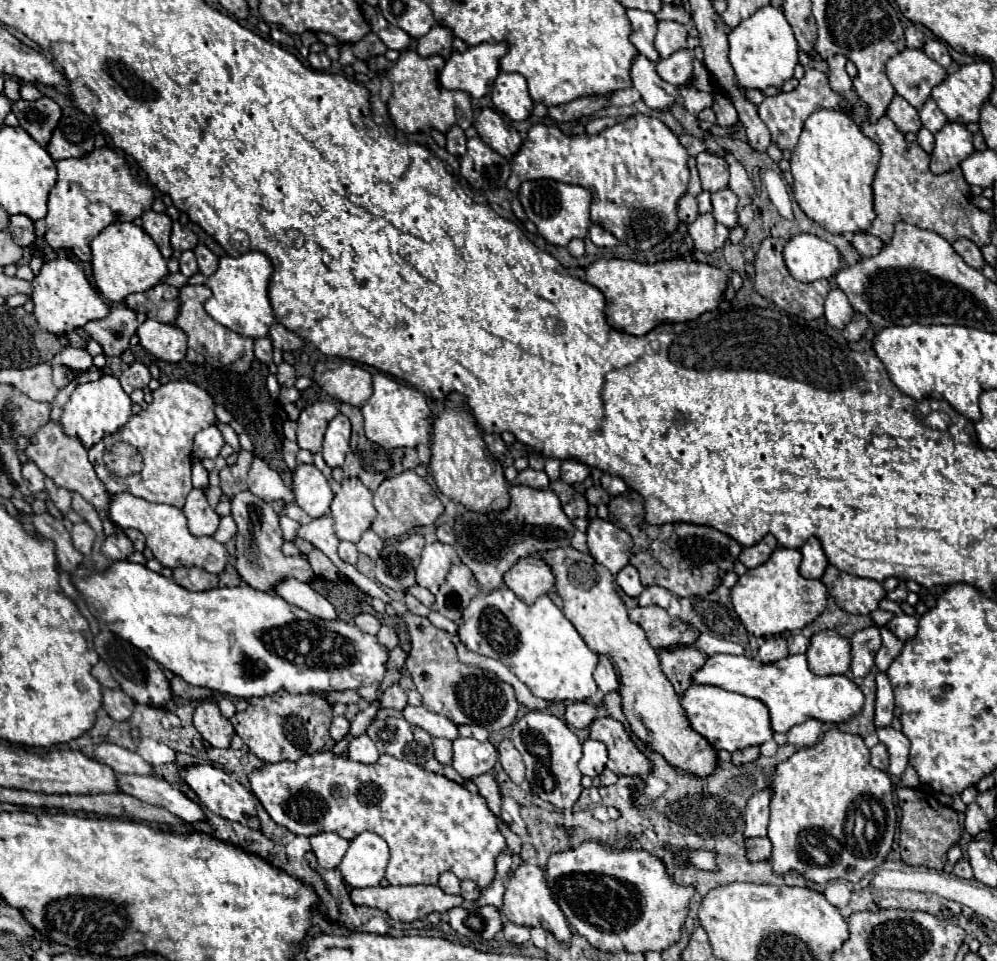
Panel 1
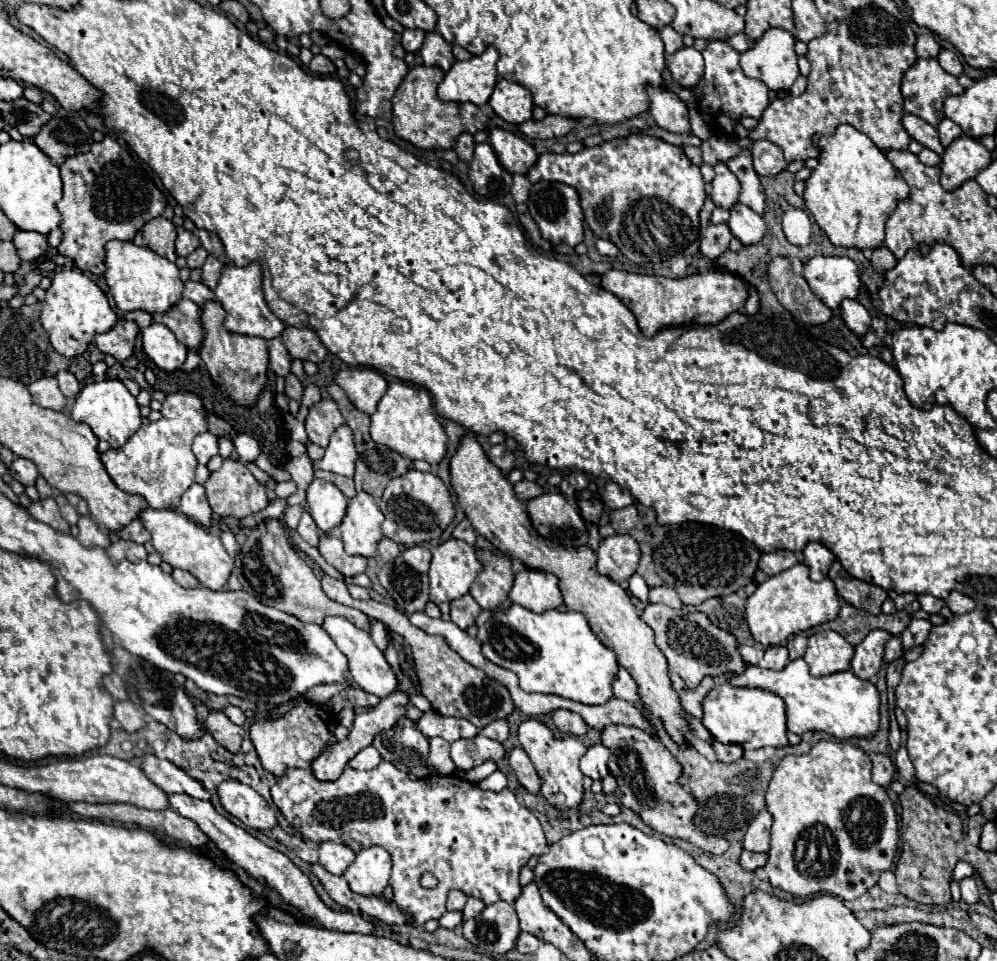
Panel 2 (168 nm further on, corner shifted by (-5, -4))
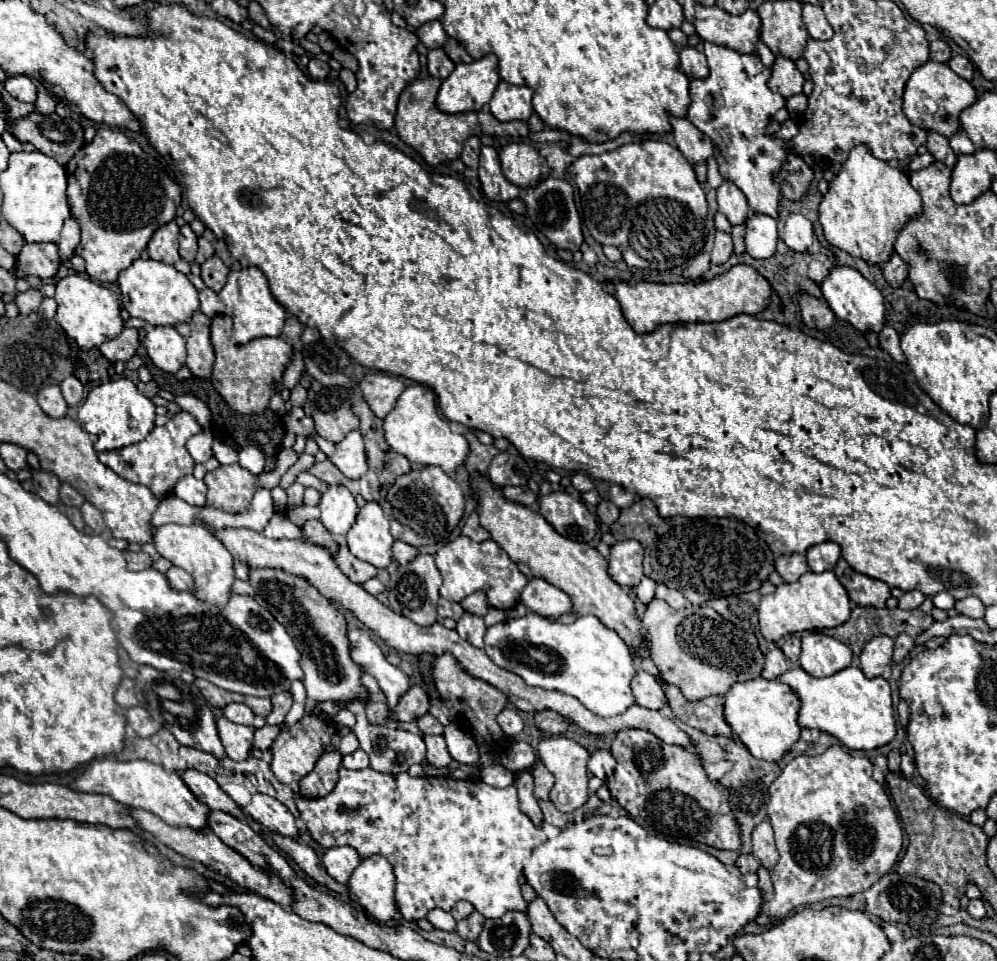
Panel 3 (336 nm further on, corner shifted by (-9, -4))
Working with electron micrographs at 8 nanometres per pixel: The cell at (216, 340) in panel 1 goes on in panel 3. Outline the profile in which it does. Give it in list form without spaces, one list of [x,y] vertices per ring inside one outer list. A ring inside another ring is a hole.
[[[224,314],[212,318],[212,348],[216,354],[212,384],[226,400],[226,404],[238,414],[262,414],[268,408],[268,400],[276,390],[276,384],[282,382],[282,374],[290,364],[294,348],[282,338],[256,338],[244,346],[230,342],[232,320]]]

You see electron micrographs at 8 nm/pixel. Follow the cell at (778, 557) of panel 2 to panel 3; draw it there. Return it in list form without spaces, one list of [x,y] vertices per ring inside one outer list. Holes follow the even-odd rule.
[[[790,554],[790,556],[780,556],[776,560],[776,572],[786,580],[786,582],[796,582],[802,574],[806,574],[808,562],[804,554]]]

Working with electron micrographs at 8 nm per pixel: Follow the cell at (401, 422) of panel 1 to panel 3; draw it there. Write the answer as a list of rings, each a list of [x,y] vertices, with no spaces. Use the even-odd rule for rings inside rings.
[[[412,384],[402,392],[394,410],[384,418],[384,430],[386,442],[394,452],[422,466],[440,466],[446,474],[454,474],[470,454],[468,440],[462,434],[452,432],[448,422],[438,416],[434,390],[424,384]]]

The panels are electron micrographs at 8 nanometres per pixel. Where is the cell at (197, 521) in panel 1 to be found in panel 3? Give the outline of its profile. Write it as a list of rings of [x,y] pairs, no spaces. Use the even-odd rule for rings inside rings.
[[[194,476],[180,478],[174,486],[174,494],[192,506],[206,504],[206,484],[202,480],[196,480]]]

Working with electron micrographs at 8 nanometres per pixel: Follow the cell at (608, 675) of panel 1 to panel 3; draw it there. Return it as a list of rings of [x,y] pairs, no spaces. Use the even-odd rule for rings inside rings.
[[[642,670],[632,680],[632,692],[634,692],[636,704],[640,704],[644,708],[660,710],[664,706],[664,702],[666,702],[662,686],[656,682],[654,676],[650,676],[650,674],[642,672]]]

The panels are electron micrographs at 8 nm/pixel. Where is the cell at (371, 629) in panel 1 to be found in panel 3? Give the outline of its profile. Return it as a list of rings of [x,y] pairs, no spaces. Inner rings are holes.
[[[250,570],[250,586],[256,592],[256,602],[264,606],[292,636],[298,652],[302,654],[300,666],[304,670],[304,686],[308,692],[306,714],[314,712],[314,706],[324,700],[334,702],[368,702],[370,692],[362,686],[360,676],[364,674],[350,656],[350,640],[344,614],[334,608],[310,582],[284,574],[282,570]]]

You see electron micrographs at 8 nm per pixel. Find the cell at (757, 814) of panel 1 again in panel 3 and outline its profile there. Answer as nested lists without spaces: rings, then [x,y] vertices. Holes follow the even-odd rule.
[[[764,820],[760,826],[756,826],[754,834],[752,834],[752,848],[754,848],[754,856],[760,860],[760,864],[766,870],[772,870],[778,862],[778,850],[776,850],[776,842],[774,842],[774,832],[768,820]]]

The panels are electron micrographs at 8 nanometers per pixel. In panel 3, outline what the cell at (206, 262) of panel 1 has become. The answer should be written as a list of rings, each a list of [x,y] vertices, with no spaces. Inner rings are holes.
[[[212,256],[200,268],[202,268],[202,280],[204,280],[204,284],[208,288],[212,288],[214,292],[220,292],[222,286],[224,286],[224,282],[226,282],[226,278],[228,278],[228,272],[230,272],[228,266],[218,256]]]

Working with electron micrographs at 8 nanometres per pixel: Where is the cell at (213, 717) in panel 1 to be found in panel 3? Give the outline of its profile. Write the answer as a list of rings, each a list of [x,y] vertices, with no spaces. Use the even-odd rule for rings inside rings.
[[[218,718],[218,734],[220,740],[224,744],[226,754],[236,760],[242,762],[250,756],[250,748],[252,748],[252,736],[254,736],[254,728],[250,726],[242,726],[242,724],[234,724],[228,718]]]

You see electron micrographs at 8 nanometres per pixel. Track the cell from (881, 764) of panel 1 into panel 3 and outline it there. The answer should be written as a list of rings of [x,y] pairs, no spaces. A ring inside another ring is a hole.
[[[876,756],[874,758],[874,778],[876,782],[884,784],[884,778],[888,774],[888,764],[886,764],[886,756]]]

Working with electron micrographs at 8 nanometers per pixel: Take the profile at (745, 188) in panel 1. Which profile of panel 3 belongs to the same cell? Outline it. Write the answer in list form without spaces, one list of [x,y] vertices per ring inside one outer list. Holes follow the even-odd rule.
[[[704,42],[704,54],[710,74],[690,82],[692,104],[688,120],[712,140],[720,176],[744,192],[754,212],[778,218],[782,198],[778,174],[786,162],[788,144],[766,134],[766,126],[772,122],[772,116],[786,106],[786,100],[768,88],[770,70],[756,54],[738,54],[712,42]]]

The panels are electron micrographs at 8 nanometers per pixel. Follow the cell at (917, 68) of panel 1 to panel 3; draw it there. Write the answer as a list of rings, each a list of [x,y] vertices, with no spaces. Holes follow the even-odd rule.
[[[928,60],[924,66],[916,68],[904,86],[902,110],[906,118],[924,130],[934,130],[946,138],[952,138],[960,130],[960,112],[976,102],[976,90],[970,82],[960,78],[948,64]]]

